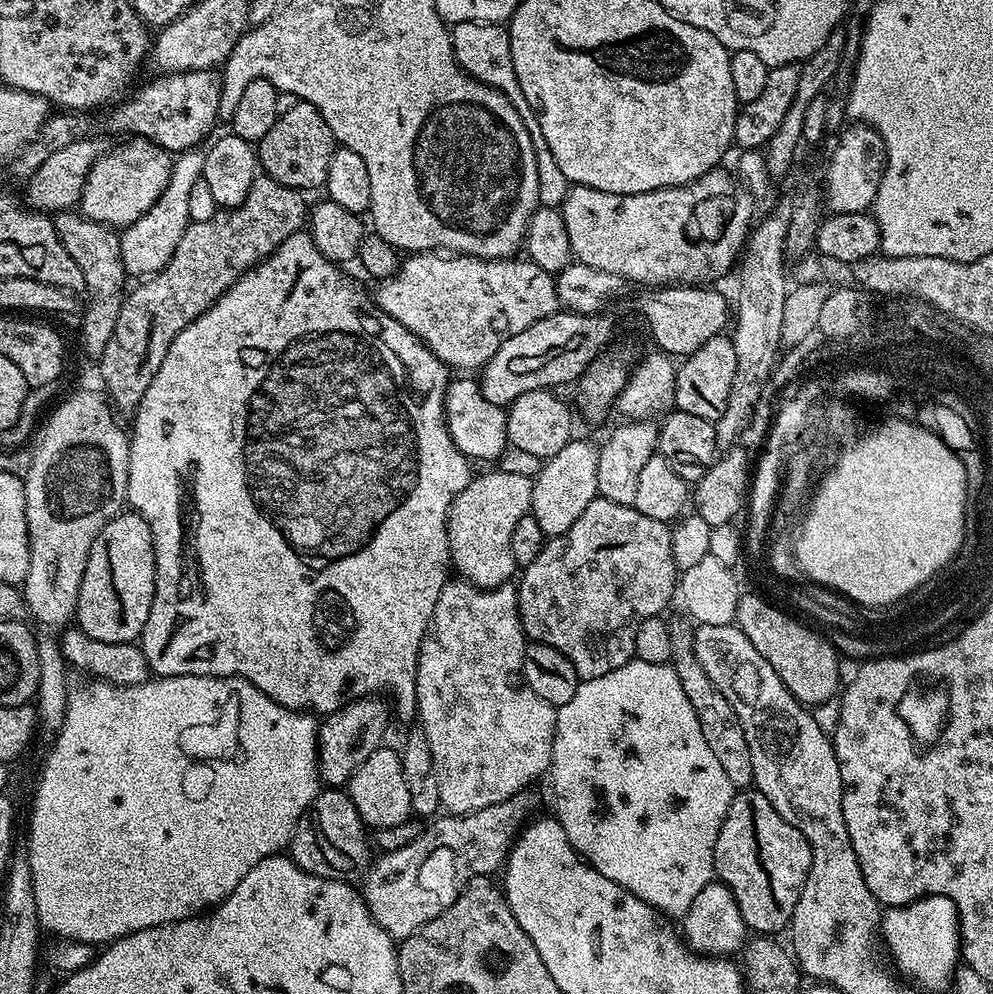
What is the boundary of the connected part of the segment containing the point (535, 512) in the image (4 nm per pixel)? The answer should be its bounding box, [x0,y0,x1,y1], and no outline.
[530,438,600,538]

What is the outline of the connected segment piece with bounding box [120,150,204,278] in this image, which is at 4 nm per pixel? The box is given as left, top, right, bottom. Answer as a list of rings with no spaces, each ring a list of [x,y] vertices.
[[[193,150],[191,152],[179,153],[172,161],[170,170],[170,182],[166,182],[166,190],[134,222],[130,227],[120,232],[120,245],[122,246],[122,262],[125,273],[129,277],[147,278],[156,272],[161,272],[166,266],[166,262],[172,260],[174,250],[178,250],[178,241],[182,239],[182,234],[186,234],[189,224],[192,223],[190,216],[190,192],[194,184],[203,177],[204,174],[204,152]]]

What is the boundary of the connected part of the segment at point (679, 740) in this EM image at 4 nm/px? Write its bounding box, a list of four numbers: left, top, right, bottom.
[551,658,734,918]

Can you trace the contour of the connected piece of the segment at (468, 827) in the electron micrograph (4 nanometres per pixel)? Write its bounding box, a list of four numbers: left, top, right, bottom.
[362,790,540,942]

